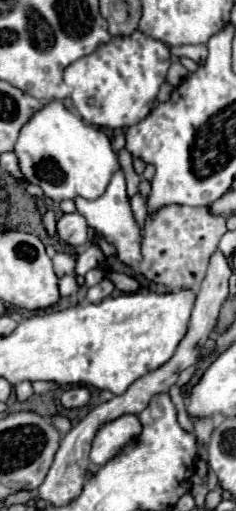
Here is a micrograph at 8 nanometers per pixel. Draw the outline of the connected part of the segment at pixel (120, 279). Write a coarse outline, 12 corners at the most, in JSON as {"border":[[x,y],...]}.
{"border":[[106,273],[122,293],[138,291],[138,283],[124,273]]}

